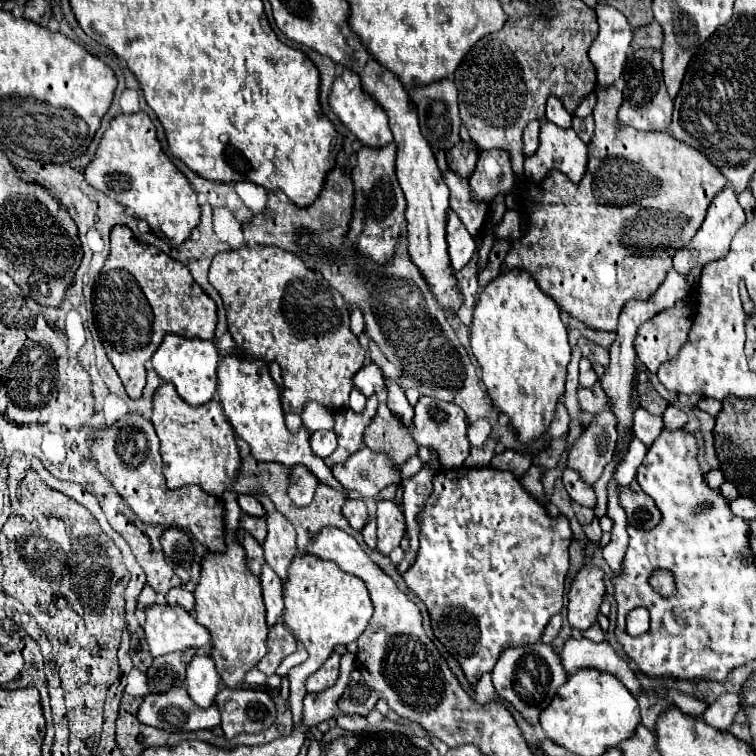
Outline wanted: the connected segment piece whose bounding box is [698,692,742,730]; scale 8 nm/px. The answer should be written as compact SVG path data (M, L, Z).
M722 694L718 696L716 702L712 702L704 714L700 714L698 718L704 720L708 726L716 728L716 730L730 730L736 714L740 712L740 696L738 694Z

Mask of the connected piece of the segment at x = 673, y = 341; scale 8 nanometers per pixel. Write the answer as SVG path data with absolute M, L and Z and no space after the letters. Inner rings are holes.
M682 300L664 312L658 312L652 320L638 328L634 342L638 360L656 374L660 364L668 362L684 346L694 318L694 302Z

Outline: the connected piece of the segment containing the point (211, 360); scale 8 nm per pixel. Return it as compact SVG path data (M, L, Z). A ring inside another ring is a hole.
M178 334L164 336L160 348L152 356L152 366L164 382L176 386L176 392L192 406L202 406L214 398L216 392L216 366L218 366L218 350L212 340L200 338L184 338Z

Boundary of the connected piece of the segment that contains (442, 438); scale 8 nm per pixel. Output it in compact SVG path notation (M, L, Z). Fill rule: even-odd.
M420 396L414 410L416 410L416 416L414 416L412 438L416 438L416 444L434 448L438 452L440 464L444 468L462 466L468 452L470 452L470 444L468 444L468 438L466 438L466 428L468 428L466 414L456 404L442 402L442 400L432 400L430 396Z

